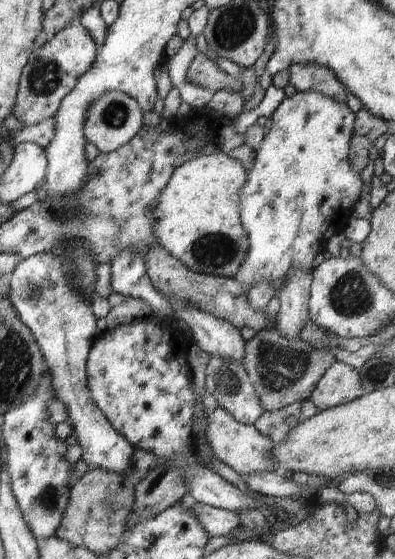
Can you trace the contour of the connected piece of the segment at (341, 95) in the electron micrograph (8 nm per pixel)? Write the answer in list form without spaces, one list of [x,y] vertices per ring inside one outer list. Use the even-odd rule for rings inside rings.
[[[307,62],[305,65],[293,65],[289,68],[290,91],[299,93],[319,93],[341,104],[347,104],[348,90],[331,72],[331,69]]]

